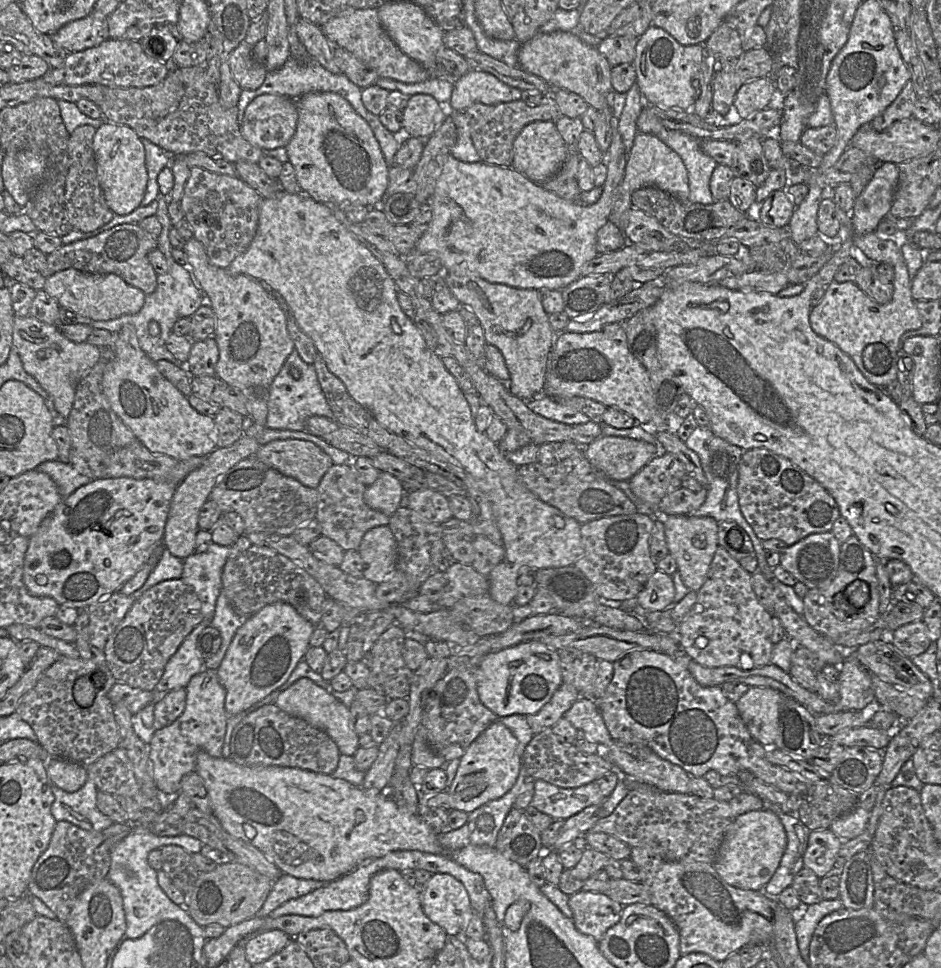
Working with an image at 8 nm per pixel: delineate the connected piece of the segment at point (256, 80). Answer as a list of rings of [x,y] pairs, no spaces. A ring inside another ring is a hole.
[[[243,41],[229,57],[232,75],[242,90],[258,89],[268,73],[265,64],[252,58],[252,48],[253,46]]]

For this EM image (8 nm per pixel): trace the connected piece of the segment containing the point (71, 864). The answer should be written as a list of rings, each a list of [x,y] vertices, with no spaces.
[[[57,822],[48,848],[39,857],[32,869],[27,894],[39,898],[56,914],[59,921],[66,923],[78,896],[94,883],[107,879],[114,847],[131,833],[133,833],[133,829],[126,822],[113,823],[101,831],[87,831],[70,822]]]

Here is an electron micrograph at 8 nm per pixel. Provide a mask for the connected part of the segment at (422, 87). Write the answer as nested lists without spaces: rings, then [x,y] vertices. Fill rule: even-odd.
[[[430,77],[423,82],[413,84],[399,82],[391,78],[384,78],[376,81],[374,85],[386,89],[389,92],[398,90],[410,97],[416,94],[431,95],[443,107],[447,107],[454,88],[454,82],[438,77]]]

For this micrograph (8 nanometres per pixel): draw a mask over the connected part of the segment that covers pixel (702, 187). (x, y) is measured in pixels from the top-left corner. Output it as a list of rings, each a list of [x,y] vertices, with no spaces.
[[[663,128],[657,136],[682,159],[689,181],[690,203],[712,204],[713,198],[709,183],[718,163],[703,152],[701,140],[678,131]]]

